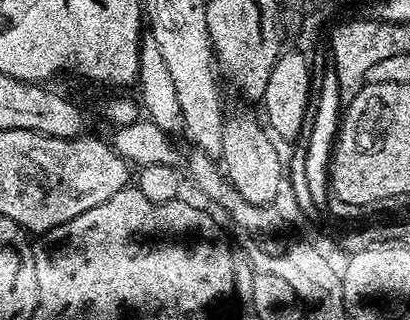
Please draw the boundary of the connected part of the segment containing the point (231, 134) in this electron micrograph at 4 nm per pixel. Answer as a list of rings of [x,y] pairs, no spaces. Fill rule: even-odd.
[[[236,115],[225,122],[222,170],[234,185],[234,189],[238,189],[242,197],[246,197],[246,201],[259,207],[267,207],[274,201],[277,182],[284,178],[286,169],[280,164],[280,155],[272,144],[273,136],[266,130],[265,124],[257,119],[252,115]]]

